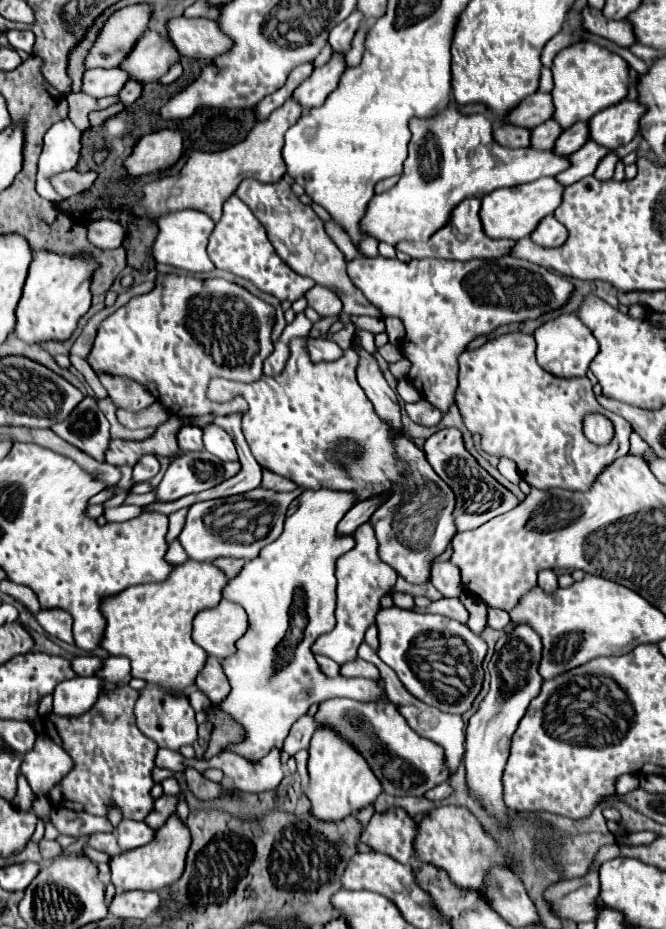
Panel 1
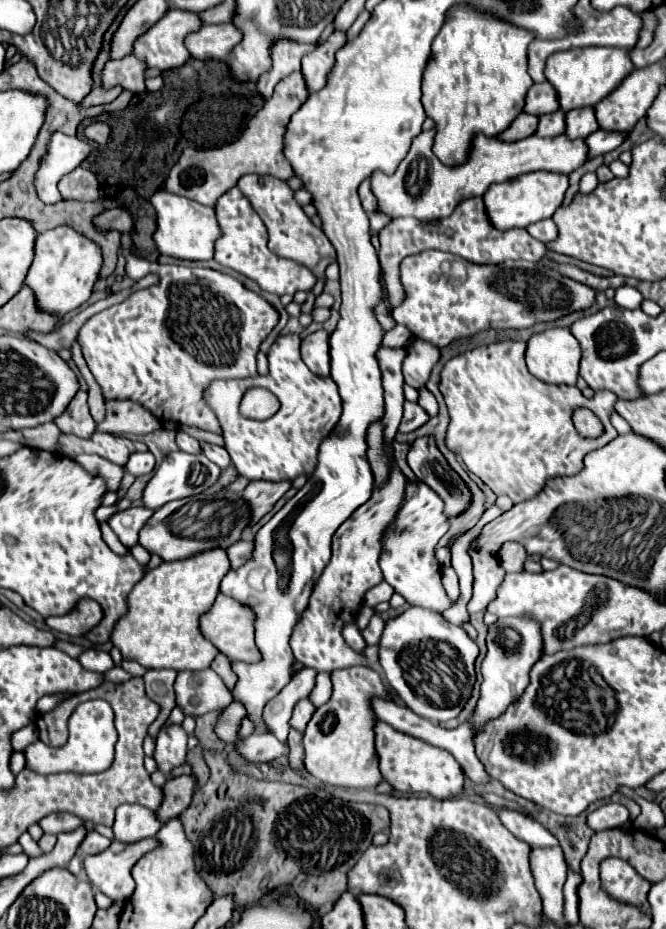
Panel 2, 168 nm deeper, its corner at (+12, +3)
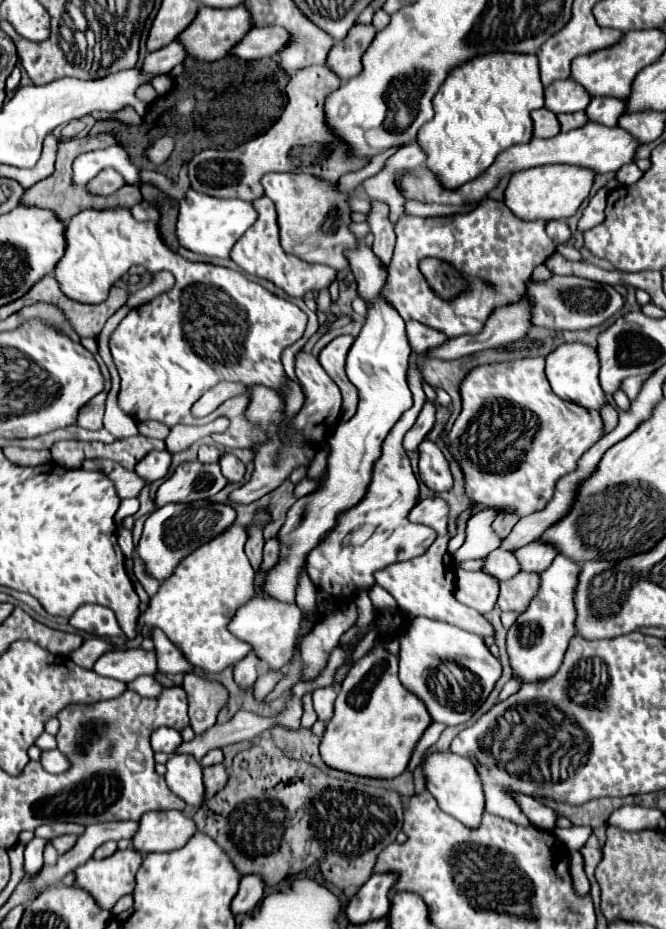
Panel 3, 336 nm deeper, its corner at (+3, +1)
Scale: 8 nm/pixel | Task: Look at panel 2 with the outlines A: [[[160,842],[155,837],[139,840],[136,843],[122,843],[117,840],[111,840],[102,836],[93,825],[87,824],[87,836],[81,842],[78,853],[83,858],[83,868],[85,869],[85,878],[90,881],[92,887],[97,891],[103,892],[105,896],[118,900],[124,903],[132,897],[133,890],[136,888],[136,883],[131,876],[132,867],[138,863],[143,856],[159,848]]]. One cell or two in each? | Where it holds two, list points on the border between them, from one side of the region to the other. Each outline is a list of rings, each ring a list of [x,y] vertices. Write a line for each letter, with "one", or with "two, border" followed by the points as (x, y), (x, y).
A: two, border (112, 840), (103, 850), (82, 857)

